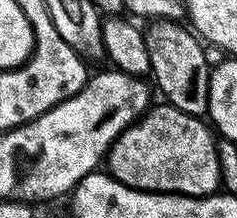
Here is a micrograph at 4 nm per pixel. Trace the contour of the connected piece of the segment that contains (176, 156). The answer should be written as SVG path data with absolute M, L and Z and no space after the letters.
M170 104L152 105L143 117L137 119L131 126L121 132L121 136L117 136L117 140L112 144L107 152L105 159L106 173L116 178L121 184L132 186L135 190L153 190L156 194L187 194L190 198L204 198L207 194L214 194L220 189L221 179L219 177L219 154L217 148L217 138L213 133L212 127L208 125L202 117L195 117L179 111L177 107Z

